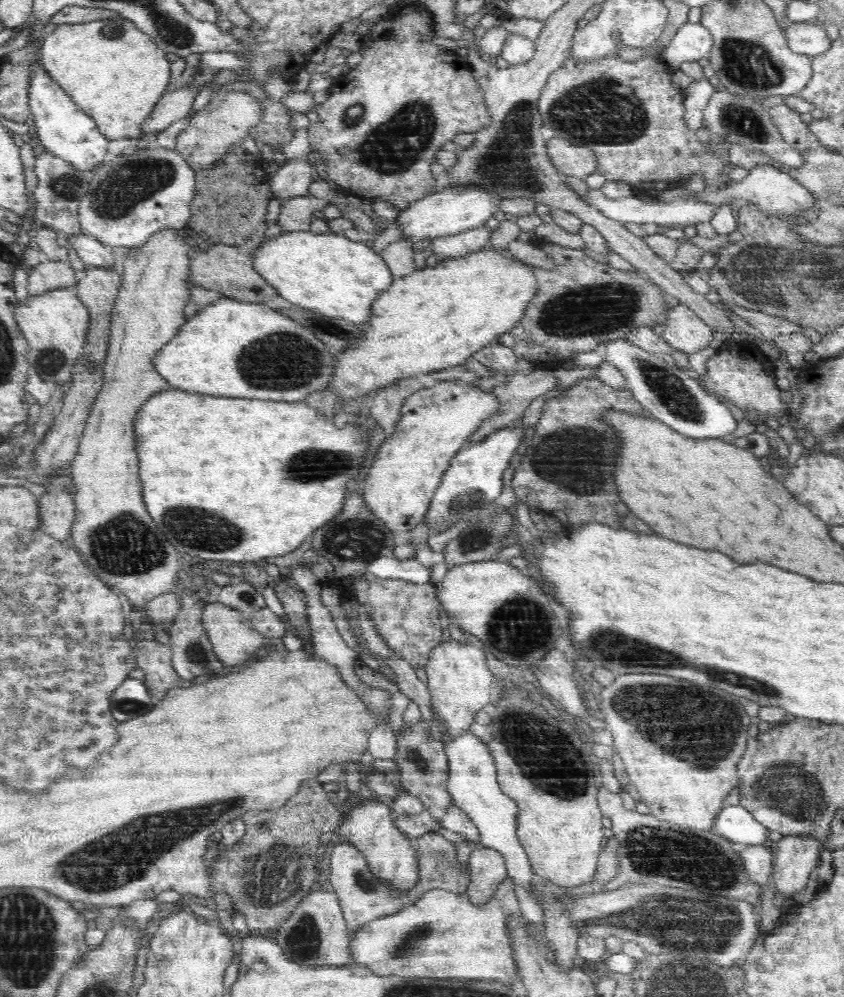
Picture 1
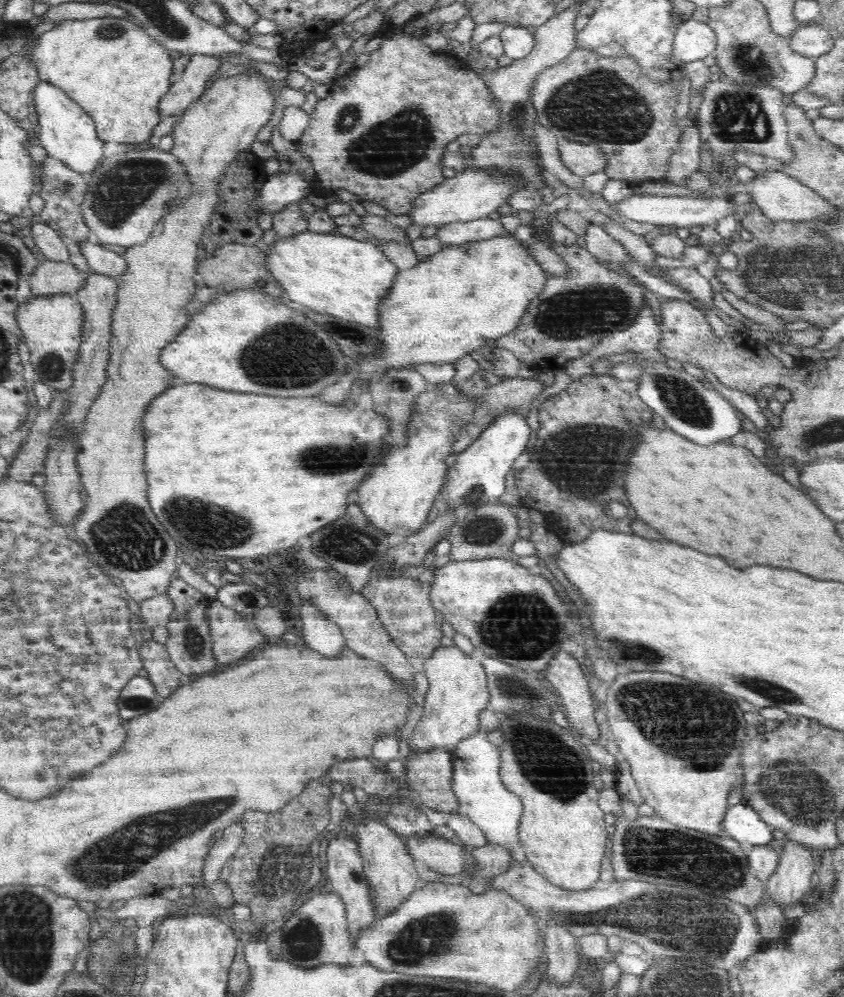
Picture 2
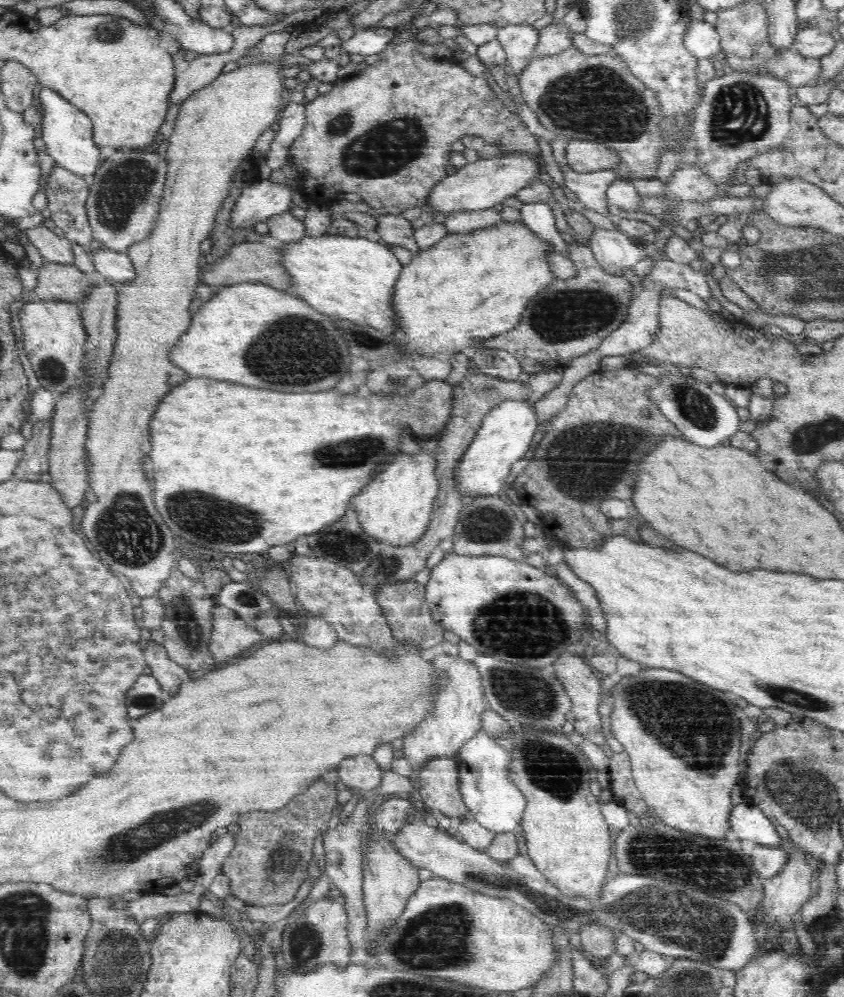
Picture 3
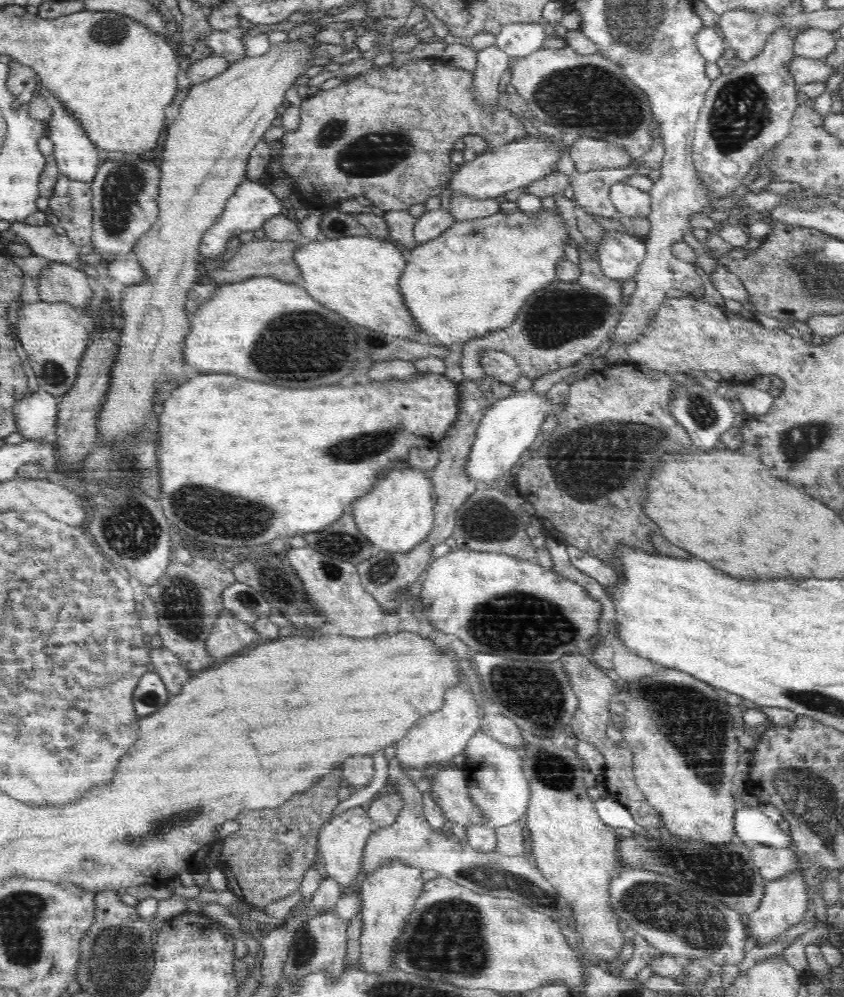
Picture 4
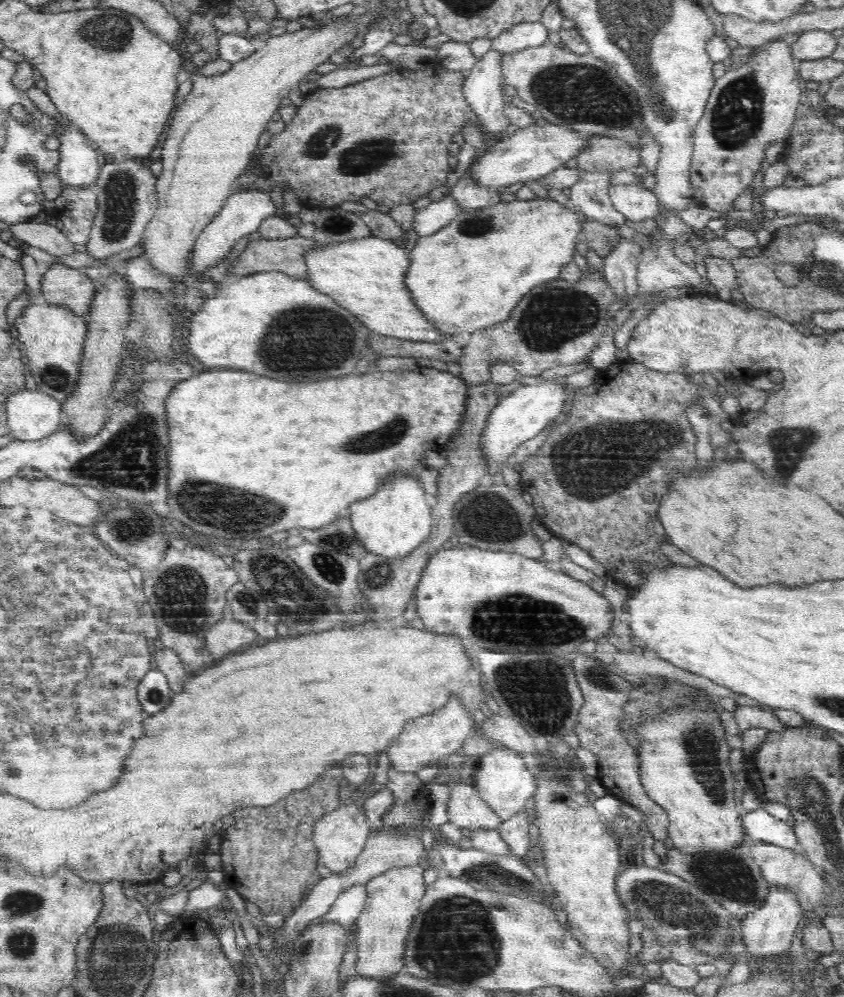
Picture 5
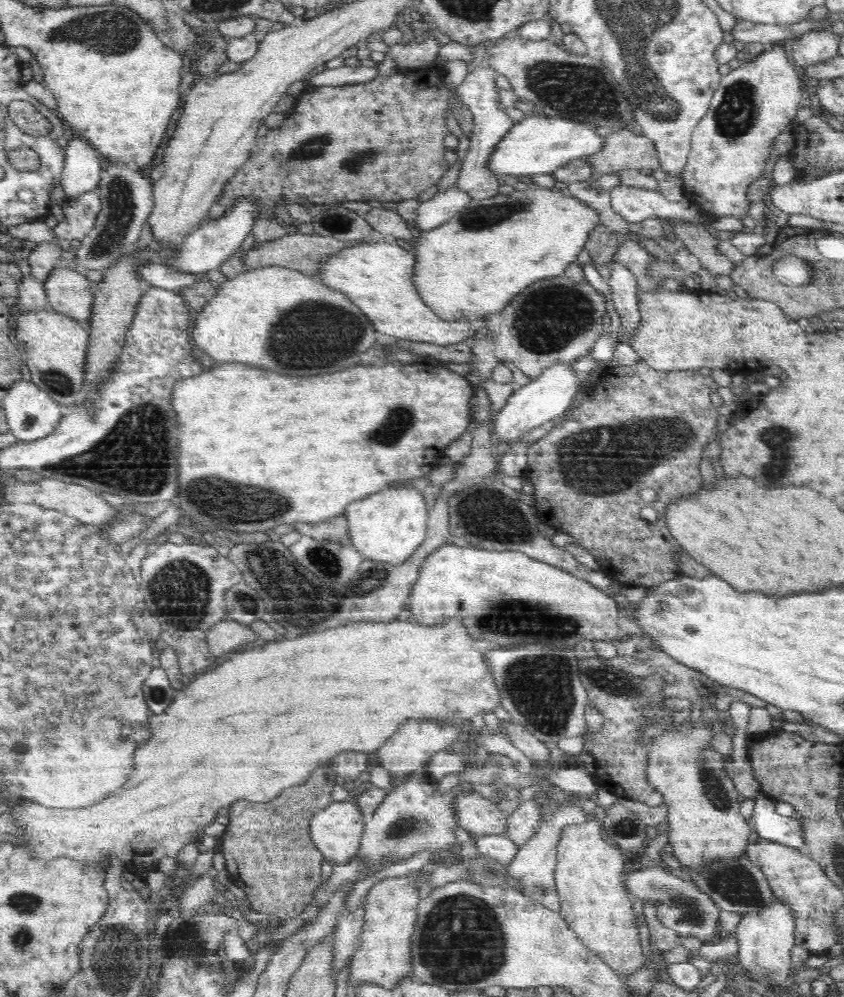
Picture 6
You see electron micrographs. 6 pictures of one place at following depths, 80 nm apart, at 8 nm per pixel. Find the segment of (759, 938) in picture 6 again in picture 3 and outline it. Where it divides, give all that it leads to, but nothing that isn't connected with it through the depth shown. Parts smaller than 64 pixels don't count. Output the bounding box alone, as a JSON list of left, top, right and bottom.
[761,849,813,926]

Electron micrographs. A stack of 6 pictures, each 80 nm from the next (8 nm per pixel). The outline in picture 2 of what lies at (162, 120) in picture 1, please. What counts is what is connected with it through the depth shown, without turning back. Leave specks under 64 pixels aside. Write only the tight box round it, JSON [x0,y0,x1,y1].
[159,55,220,116]

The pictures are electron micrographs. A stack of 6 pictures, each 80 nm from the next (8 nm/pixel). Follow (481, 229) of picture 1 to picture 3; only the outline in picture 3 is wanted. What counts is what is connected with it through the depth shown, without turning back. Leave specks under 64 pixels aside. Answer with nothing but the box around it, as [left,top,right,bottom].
[443,208,500,234]

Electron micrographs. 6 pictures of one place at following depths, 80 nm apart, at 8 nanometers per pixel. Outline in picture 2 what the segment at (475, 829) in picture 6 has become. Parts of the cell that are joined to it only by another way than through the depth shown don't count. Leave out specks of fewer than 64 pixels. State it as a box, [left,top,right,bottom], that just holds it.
[405,749,460,815]

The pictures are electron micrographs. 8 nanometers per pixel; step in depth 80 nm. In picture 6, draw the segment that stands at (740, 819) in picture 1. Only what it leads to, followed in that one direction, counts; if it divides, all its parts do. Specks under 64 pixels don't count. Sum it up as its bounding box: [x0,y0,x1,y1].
[749,794,804,849]

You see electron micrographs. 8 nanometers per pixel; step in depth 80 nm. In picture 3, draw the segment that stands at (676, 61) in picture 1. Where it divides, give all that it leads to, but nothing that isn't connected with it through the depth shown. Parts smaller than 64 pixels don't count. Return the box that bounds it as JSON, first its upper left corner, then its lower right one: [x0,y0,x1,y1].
[684,21,721,59]

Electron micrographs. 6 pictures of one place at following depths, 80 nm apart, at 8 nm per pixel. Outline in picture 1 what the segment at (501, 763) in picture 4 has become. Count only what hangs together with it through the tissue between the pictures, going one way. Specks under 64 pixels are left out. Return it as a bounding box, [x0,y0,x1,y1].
[441,732,545,929]

